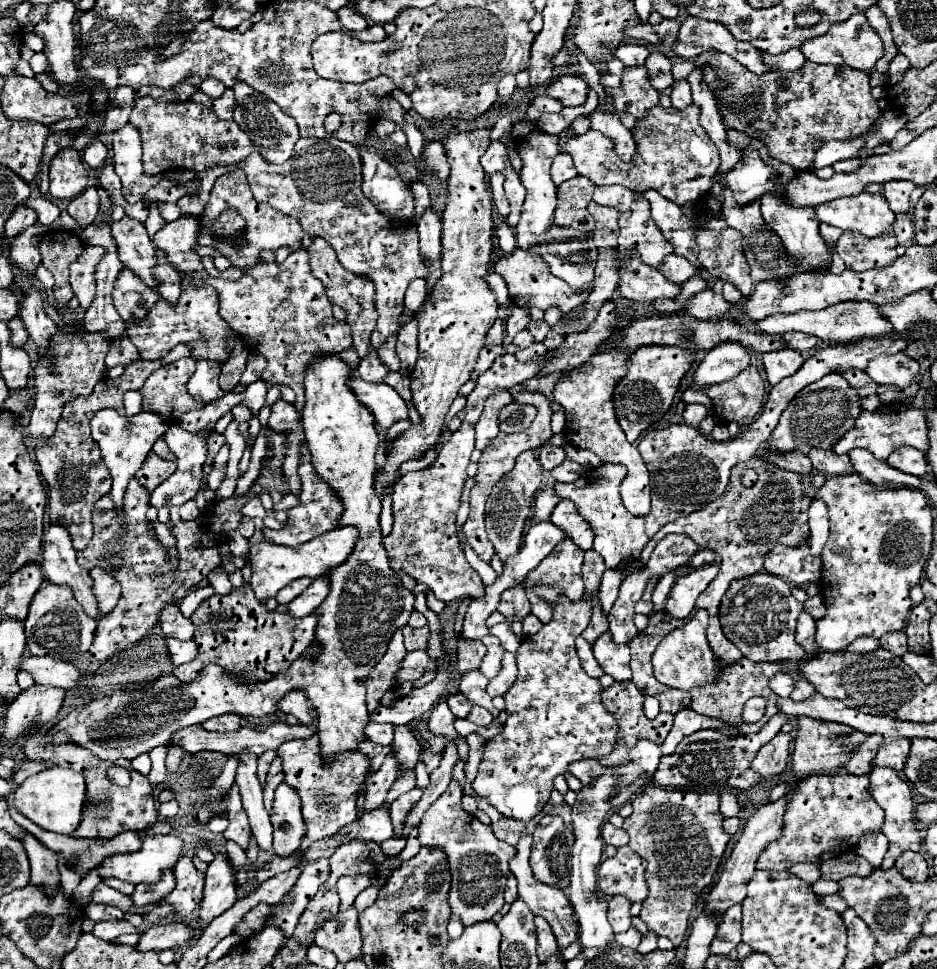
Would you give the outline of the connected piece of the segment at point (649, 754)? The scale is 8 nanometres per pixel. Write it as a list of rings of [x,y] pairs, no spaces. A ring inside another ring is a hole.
[[[638,741],[636,747],[630,751],[630,763],[628,765],[618,765],[610,767],[602,777],[598,777],[590,787],[582,787],[576,799],[576,805],[572,809],[572,823],[574,823],[574,837],[576,843],[572,847],[572,869],[570,869],[570,903],[574,907],[580,933],[578,941],[582,947],[594,947],[600,951],[608,951],[614,941],[612,927],[606,919],[606,899],[598,895],[598,885],[596,885],[596,869],[602,861],[602,851],[604,851],[604,841],[602,841],[602,825],[606,821],[606,815],[610,813],[610,803],[608,797],[614,795],[620,787],[626,787],[630,781],[636,781],[642,773],[654,773],[658,769],[660,761],[660,745],[652,741]]]

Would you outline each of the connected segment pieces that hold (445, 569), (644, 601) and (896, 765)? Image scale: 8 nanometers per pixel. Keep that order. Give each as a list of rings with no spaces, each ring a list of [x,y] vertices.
[[[500,355],[494,365],[476,379],[474,391],[468,395],[466,403],[466,417],[462,419],[462,425],[458,431],[450,435],[448,441],[442,443],[438,451],[438,459],[422,469],[402,475],[394,483],[394,529],[388,537],[384,537],[384,547],[390,553],[392,569],[404,569],[408,575],[412,575],[416,581],[426,583],[434,595],[442,601],[454,601],[454,599],[476,599],[482,601],[484,597],[484,583],[480,575],[470,567],[466,561],[458,535],[456,535],[456,513],[460,507],[460,497],[466,483],[466,469],[470,465],[470,453],[474,451],[474,425],[482,415],[484,401],[490,397],[490,393],[498,389],[510,391],[514,385],[534,377],[538,369],[544,365],[546,355],[538,361],[520,363],[514,355]]]
[[[656,581],[648,583],[648,591],[646,595],[636,603],[636,613],[644,613],[644,615],[650,615],[652,613],[652,601],[650,601],[650,595],[652,595],[652,589],[656,587]]]
[[[884,739],[882,747],[878,749],[874,757],[874,765],[878,767],[890,767],[896,771],[902,771],[906,765],[906,757],[910,753],[910,739]]]

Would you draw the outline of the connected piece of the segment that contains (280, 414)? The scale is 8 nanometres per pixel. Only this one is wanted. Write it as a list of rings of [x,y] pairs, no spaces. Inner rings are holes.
[[[280,399],[272,405],[268,427],[272,427],[274,431],[284,431],[288,434],[286,438],[288,451],[286,451],[286,459],[284,459],[284,473],[288,477],[290,491],[296,495],[302,491],[302,482],[296,473],[296,469],[300,463],[300,443],[305,441],[305,434],[300,421],[301,413],[294,409],[292,403]]]

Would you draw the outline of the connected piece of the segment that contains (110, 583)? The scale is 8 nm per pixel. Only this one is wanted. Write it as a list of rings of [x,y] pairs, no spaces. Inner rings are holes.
[[[98,565],[90,571],[90,575],[94,579],[94,593],[96,593],[96,599],[100,605],[100,615],[106,615],[106,613],[110,613],[110,609],[114,609],[114,605],[120,599],[120,585],[118,585],[116,577],[112,577],[106,569],[102,569]]]

